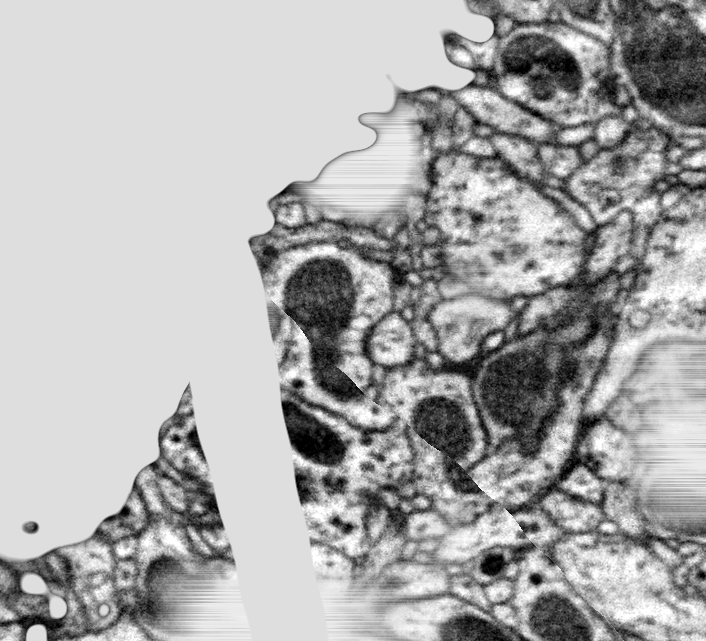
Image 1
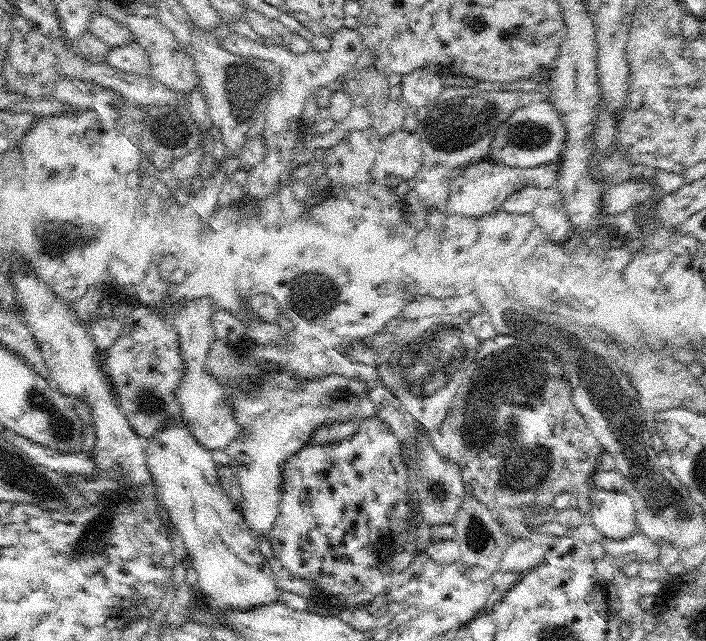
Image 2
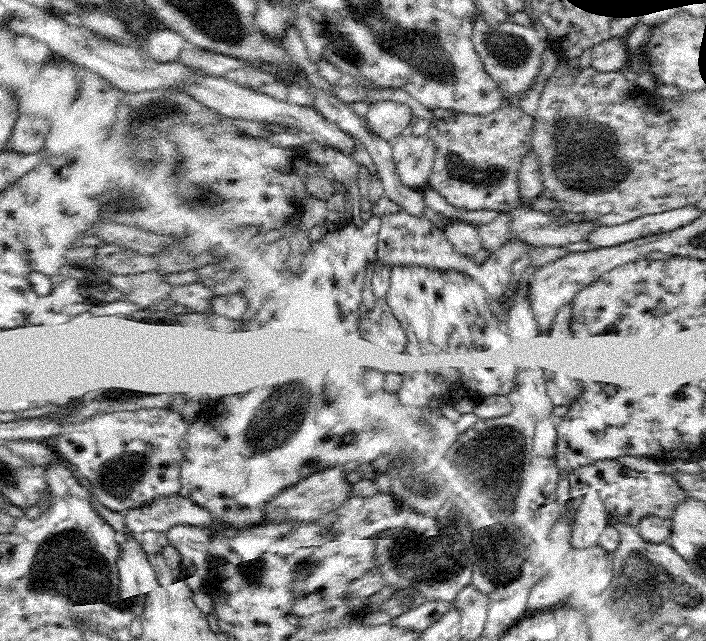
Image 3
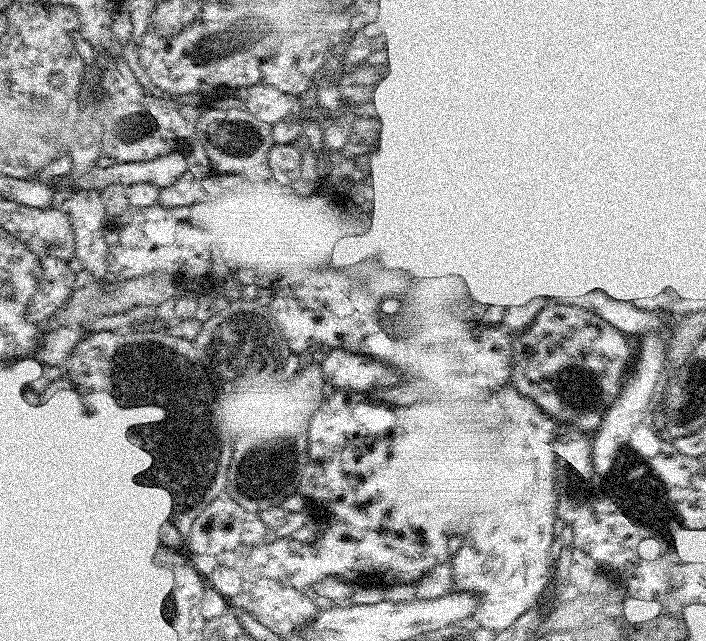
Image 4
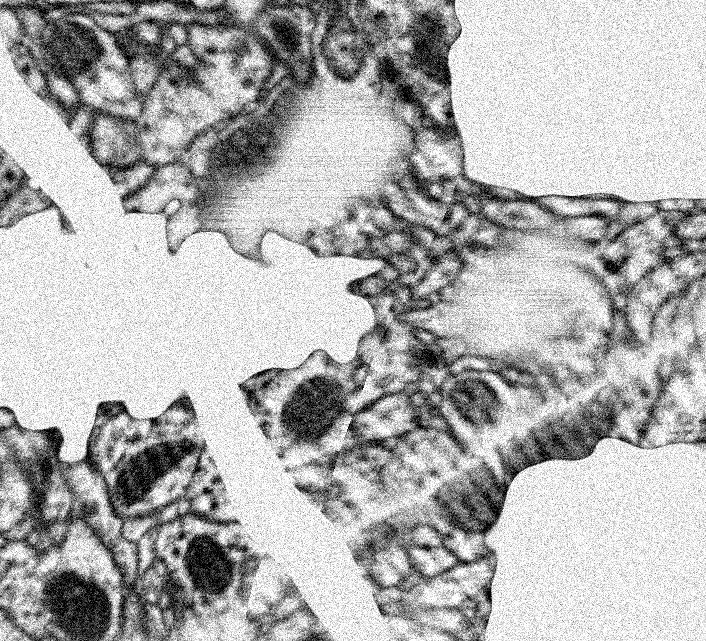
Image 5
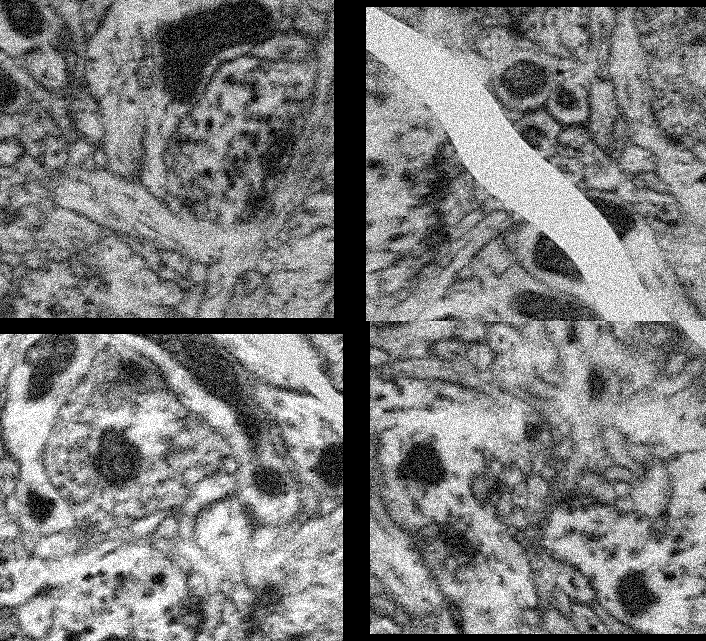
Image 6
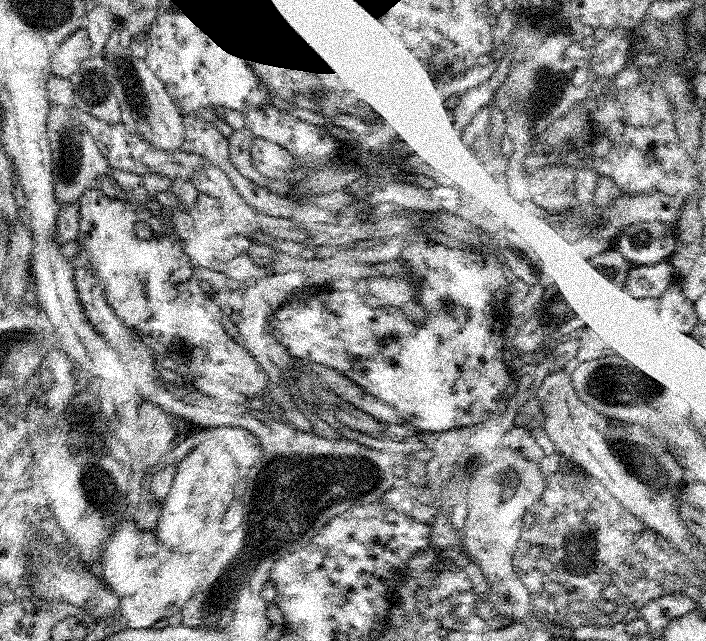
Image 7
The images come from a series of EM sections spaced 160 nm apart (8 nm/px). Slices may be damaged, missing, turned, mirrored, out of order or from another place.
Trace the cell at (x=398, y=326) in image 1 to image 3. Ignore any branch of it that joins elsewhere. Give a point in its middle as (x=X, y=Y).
(x=319, y=494)

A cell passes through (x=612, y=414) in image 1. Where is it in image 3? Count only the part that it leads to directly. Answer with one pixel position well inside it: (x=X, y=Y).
(x=593, y=518)

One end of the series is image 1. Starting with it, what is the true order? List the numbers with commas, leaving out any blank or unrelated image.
1, 5, 3, 4, 2, 6, 7

